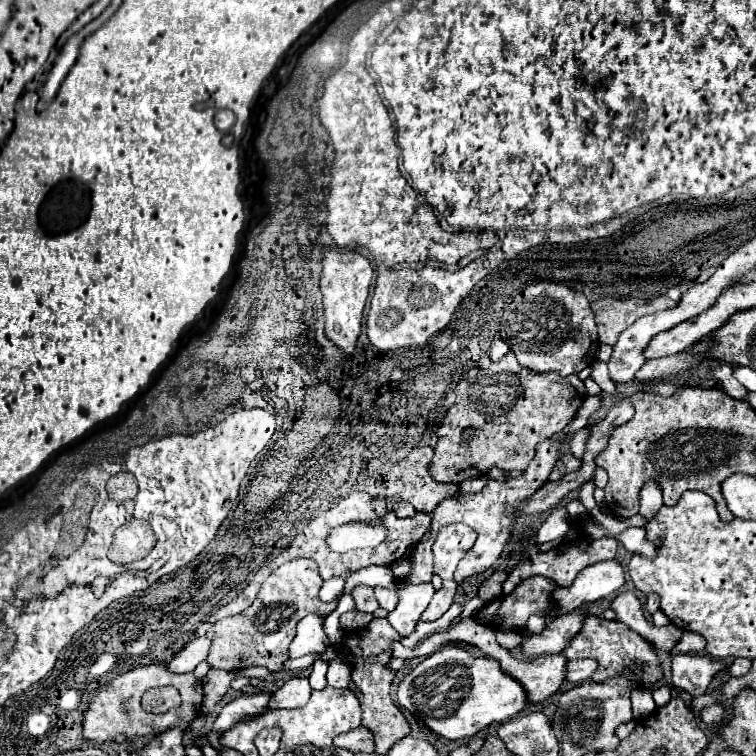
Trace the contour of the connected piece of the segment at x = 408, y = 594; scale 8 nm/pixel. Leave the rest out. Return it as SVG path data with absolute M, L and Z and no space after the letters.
M400 583L400 595L398 595L398 605L394 611L388 613L388 621L390 625L402 635L410 635L414 631L416 621L420 619L420 615L424 613L424 609L428 607L430 599L434 595L434 587L432 583L420 583L420 585L412 585L412 583Z

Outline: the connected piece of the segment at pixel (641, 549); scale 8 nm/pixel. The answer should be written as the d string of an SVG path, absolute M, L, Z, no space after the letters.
M632 527L628 531L624 531L622 535L616 537L630 553L638 553L642 557L654 559L656 557L656 547L654 543L646 537L646 529L644 527Z

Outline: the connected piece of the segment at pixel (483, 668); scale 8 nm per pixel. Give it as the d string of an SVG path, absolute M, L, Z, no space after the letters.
M444 647L426 657L398 685L398 703L418 717L432 733L450 741L474 737L490 723L504 723L528 705L528 695L516 679L502 671L490 657L476 657L458 649Z

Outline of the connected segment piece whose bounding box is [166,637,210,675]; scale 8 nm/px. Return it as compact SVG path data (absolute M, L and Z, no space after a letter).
M196 637L194 641L190 641L170 663L166 663L170 673L182 675L182 673L190 673L196 669L198 663L206 661L208 657L208 649L210 649L210 639L206 637Z

